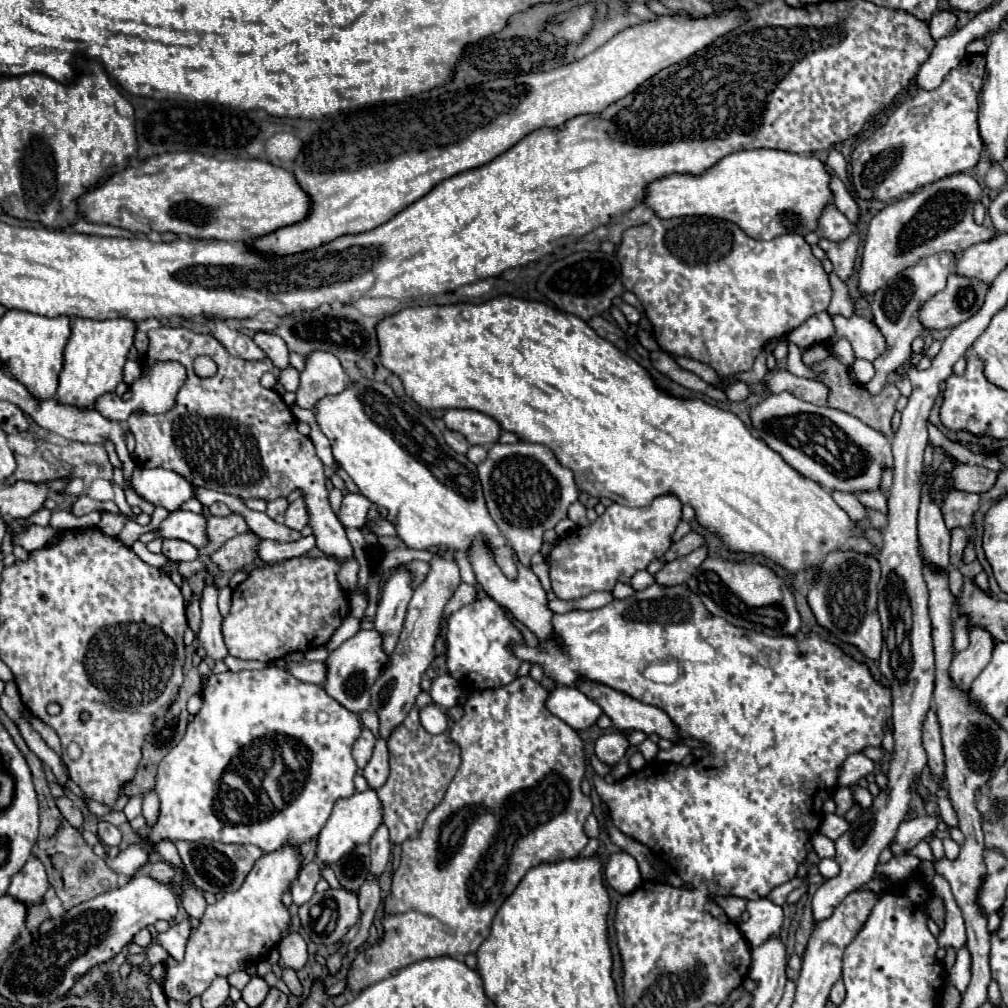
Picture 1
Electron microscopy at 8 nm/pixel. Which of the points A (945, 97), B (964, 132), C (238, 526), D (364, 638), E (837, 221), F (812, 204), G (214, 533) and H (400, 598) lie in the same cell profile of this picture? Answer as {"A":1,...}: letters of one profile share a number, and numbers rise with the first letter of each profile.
{"A":1,"B":1,"C":2,"D":3,"E":4,"F":5,"G":2,"H":6}

